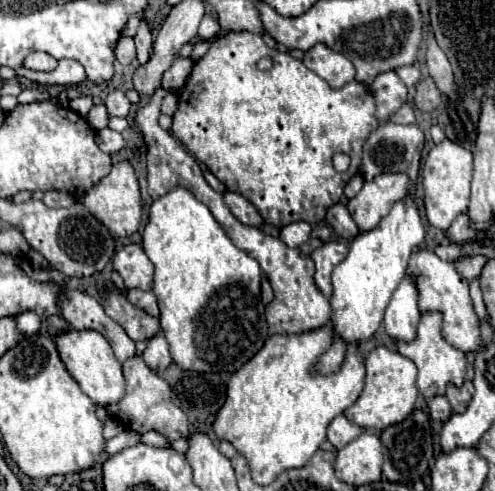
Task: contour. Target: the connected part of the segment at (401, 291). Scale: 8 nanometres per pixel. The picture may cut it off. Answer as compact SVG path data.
M404 276L392 300L386 308L384 328L392 340L412 340L416 336L416 324L420 320L418 310L418 288L412 276Z

